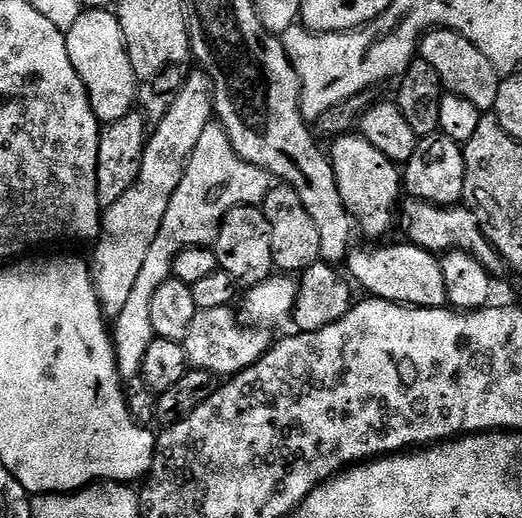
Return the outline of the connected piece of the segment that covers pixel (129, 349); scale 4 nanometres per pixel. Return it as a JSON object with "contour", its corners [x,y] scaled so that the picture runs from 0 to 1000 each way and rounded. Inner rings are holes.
{"contour":[[[402,236],[354,317],[354,334],[335,375],[328,375],[328,398],[320,398],[320,413],[305,436],[305,452],[297,452],[297,467],[289,467],[289,483],[282,483],[282,498],[266,521],[259,554],[251,558],[232,604],[215,620],[216,674],[224,693],[224,720],[234,736],[253,737],[270,724],[282,668],[289,668],[297,654],[285,620],[289,573],[297,560],[305,560],[305,552],[312,552],[312,544],[326,541],[337,494],[354,479],[406,473],[431,415],[460,394],[506,396],[517,361],[515,334],[496,320],[473,315],[443,282],[421,237]]]}

